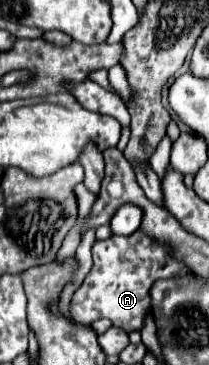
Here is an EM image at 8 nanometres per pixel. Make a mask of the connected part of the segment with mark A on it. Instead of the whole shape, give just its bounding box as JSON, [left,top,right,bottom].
[69,230,191,331]

